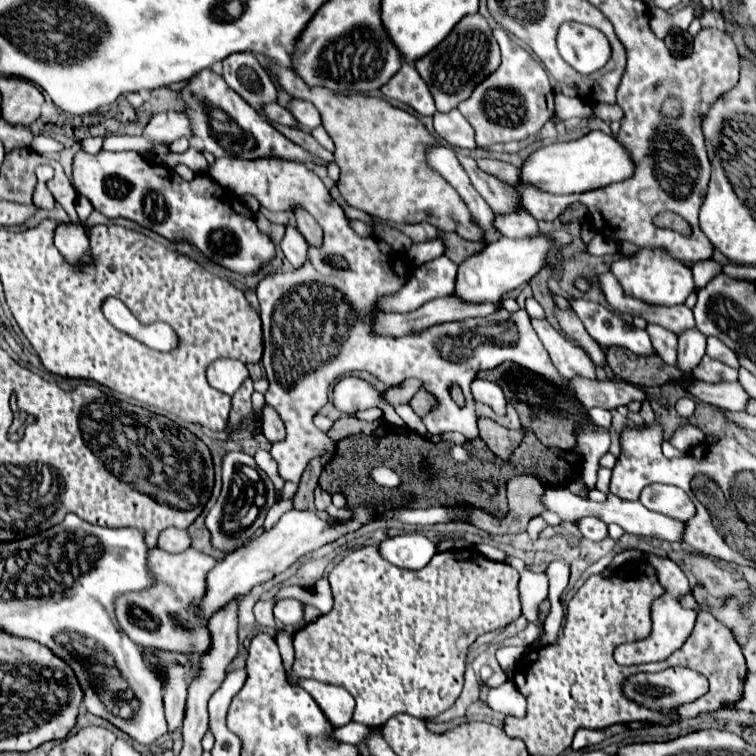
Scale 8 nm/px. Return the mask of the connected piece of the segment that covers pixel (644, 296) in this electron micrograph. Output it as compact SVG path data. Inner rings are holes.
M639 248L635 254L615 260L611 264L611 272L623 286L623 290L637 298L643 300L645 304L651 306L677 306L687 300L687 296L695 290L693 286L693 276L691 268L671 256L665 248Z

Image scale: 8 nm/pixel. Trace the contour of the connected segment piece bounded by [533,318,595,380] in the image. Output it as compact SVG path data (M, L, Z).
M547 318L533 320L533 328L539 334L541 342L545 344L555 368L561 372L565 380L577 374L595 378L595 364L589 360L589 356L571 340L565 340L565 336L559 330L555 330Z

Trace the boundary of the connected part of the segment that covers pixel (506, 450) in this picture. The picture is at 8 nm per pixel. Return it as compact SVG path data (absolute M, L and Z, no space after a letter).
M487 417L478 419L478 428L481 439L505 462L509 462L513 450L523 440L523 430L515 432L515 430L503 428L503 426L499 426L497 422Z

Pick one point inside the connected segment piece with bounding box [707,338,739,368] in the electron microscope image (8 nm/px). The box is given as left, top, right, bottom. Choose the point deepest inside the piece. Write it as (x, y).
(716, 349)

